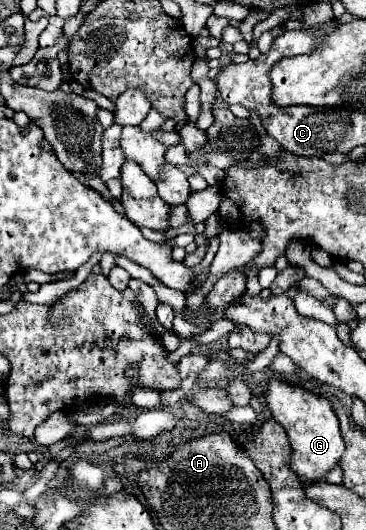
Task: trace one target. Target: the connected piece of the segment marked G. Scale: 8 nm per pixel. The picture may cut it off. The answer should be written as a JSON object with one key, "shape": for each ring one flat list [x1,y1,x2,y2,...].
{"shape":[[270,377,266,387,266,407,288,433,292,447,288,465,290,469,294,469,294,473,300,475,304,483,320,481,332,467,336,467,340,455,344,453,344,441,340,437,338,417,334,415,330,403,324,397,306,391,304,387,290,385,280,377]]}

